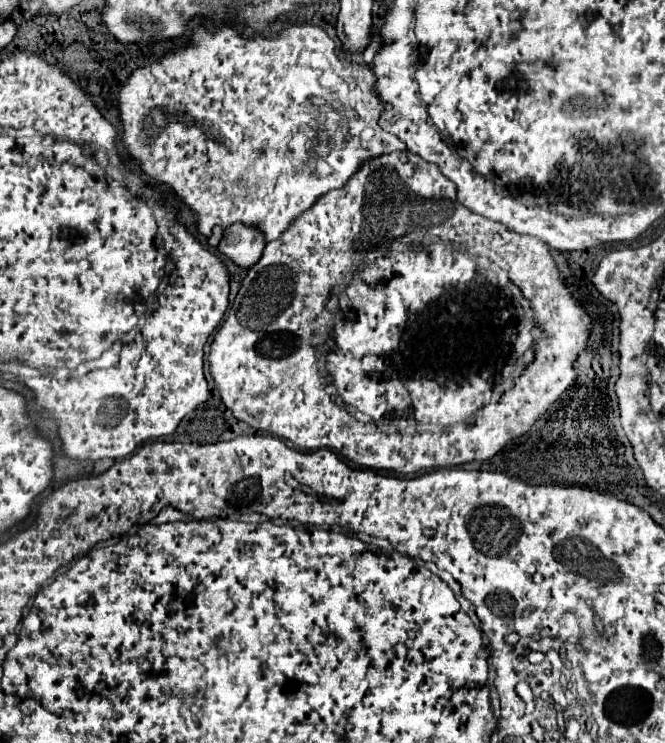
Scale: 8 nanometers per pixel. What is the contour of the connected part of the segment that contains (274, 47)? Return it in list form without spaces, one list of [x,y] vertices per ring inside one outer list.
[[[233,24],[222,25],[216,28],[211,34],[203,26],[197,26],[193,32],[193,40],[187,48],[177,48],[175,52],[167,54],[165,58],[147,64],[145,68],[133,72],[133,76],[125,82],[121,94],[119,94],[119,112],[121,112],[121,122],[125,128],[123,142],[127,146],[127,152],[141,164],[143,172],[149,174],[153,180],[171,186],[177,196],[197,214],[199,230],[209,236],[213,226],[231,226],[235,222],[245,222],[257,226],[263,234],[265,240],[275,240],[281,236],[283,230],[287,230],[297,218],[297,214],[303,214],[313,206],[313,200],[317,200],[321,194],[341,188],[347,178],[357,172],[357,166],[365,162],[365,158],[375,158],[405,150],[405,144],[395,134],[384,131],[378,124],[378,120],[385,109],[390,109],[390,105],[377,102],[377,96],[373,98],[373,72],[369,64],[351,64],[347,60],[341,60],[335,54],[335,42],[325,34],[323,28],[311,26],[311,24],[287,24],[285,30],[281,32],[279,38],[267,40],[267,38],[253,38],[245,40],[240,36]]]

